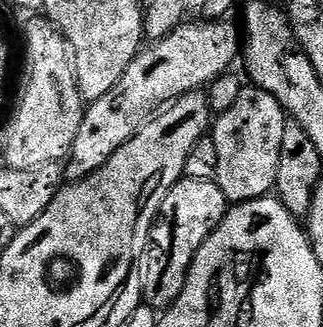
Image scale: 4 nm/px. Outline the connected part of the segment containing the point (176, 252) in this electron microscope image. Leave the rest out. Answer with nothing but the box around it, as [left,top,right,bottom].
[142,178,228,309]

